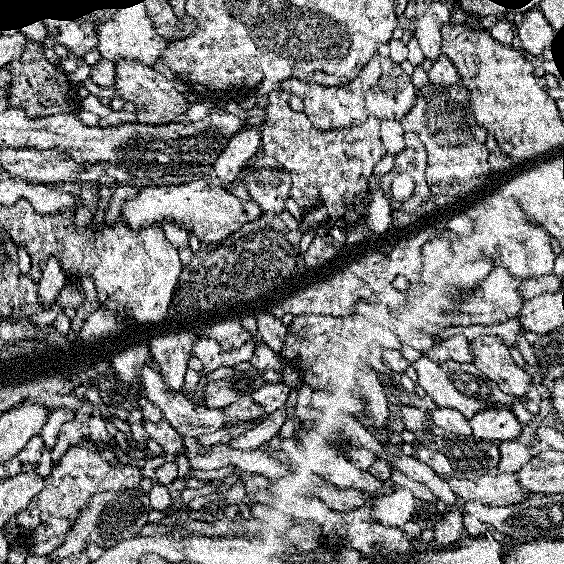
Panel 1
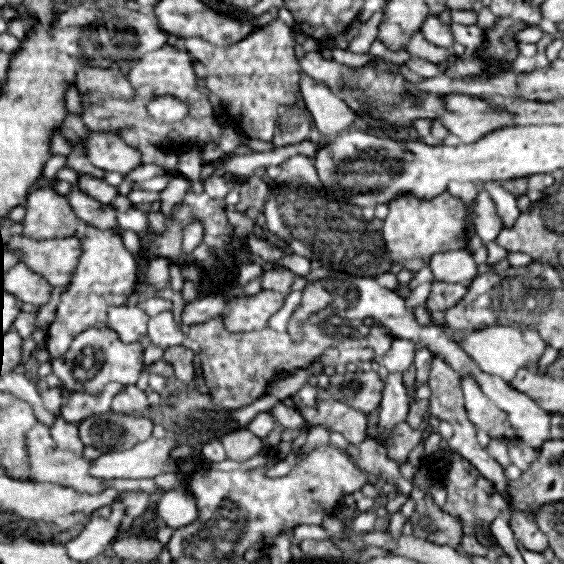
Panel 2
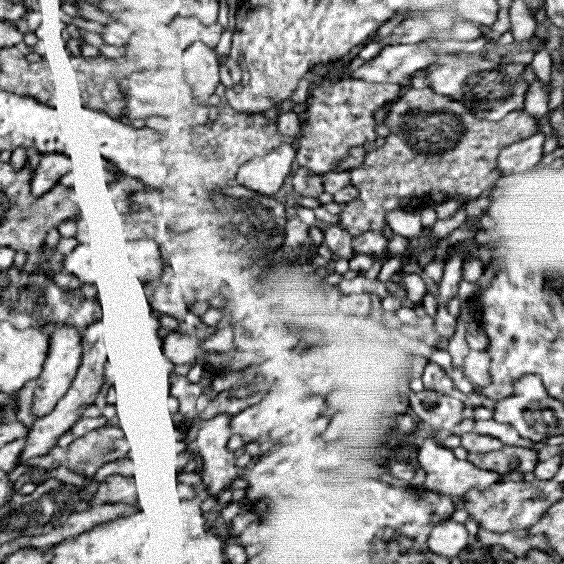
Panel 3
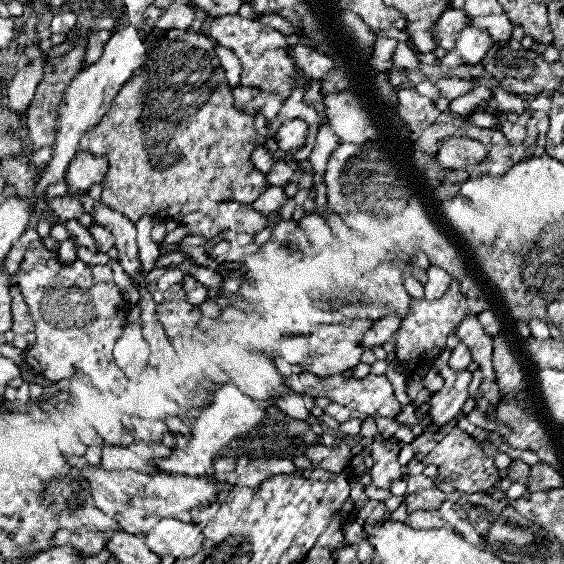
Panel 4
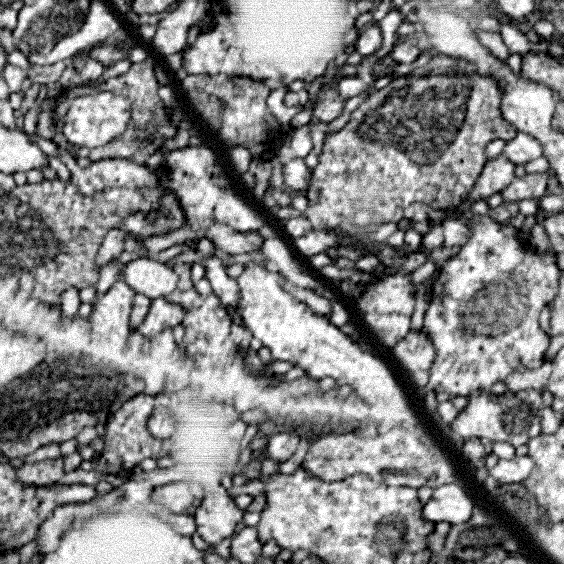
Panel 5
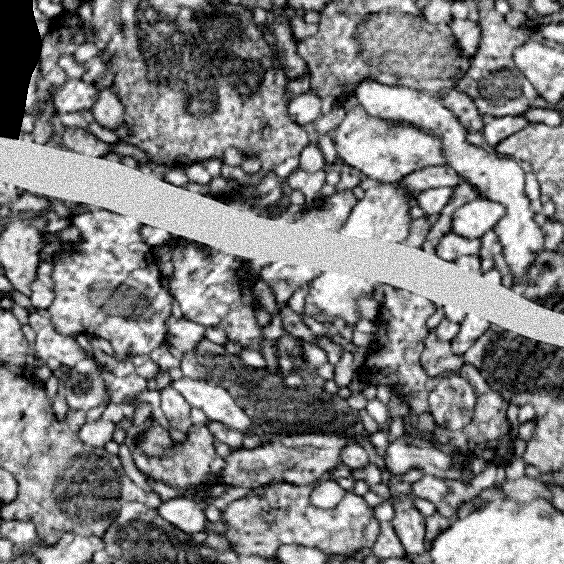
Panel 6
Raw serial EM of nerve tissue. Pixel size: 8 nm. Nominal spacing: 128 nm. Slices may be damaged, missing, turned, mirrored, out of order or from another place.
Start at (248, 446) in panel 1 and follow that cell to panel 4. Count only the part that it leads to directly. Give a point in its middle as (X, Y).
(180, 319)

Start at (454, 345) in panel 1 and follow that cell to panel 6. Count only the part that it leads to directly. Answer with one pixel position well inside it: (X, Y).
(182, 333)

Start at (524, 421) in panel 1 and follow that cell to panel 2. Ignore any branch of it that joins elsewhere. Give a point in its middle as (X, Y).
(53, 399)

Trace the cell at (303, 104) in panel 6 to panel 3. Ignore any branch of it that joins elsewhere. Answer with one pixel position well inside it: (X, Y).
(306, 183)

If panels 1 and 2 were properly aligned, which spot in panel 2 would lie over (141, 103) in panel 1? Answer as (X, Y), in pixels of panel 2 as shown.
(408, 49)

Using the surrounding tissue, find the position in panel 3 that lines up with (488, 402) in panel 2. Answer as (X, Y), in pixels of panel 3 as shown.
(31, 405)

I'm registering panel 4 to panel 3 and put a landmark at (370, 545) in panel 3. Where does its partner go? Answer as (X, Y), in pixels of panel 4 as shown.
(264, 539)

